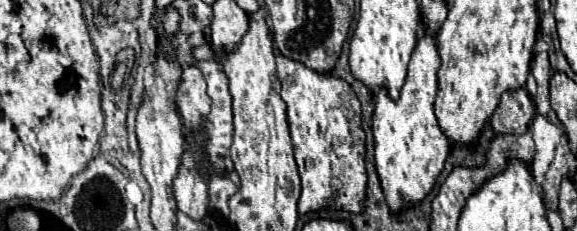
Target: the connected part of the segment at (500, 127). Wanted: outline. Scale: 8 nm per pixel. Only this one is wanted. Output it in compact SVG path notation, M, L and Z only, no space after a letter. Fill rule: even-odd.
M523 87L511 89L501 95L499 107L493 111L489 125L495 133L521 135L527 131L533 119L533 113L535 113L535 107L529 99L529 93Z

